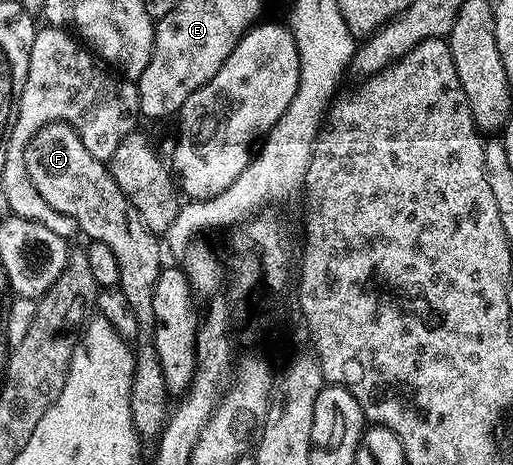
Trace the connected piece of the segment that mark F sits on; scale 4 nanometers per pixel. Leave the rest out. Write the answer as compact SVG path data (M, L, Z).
M64 122L46 126L31 139L27 152L27 171L35 190L41 192L47 204L72 218L80 231L84 235L88 234L86 237L90 241L109 244L113 256L117 256L117 264L121 268L117 289L125 296L125 300L129 300L129 308L133 308L139 325L139 334L133 340L135 376L129 407L131 422L135 425L132 427L140 439L158 439L169 417L169 395L165 388L165 376L161 372L161 360L157 360L153 316L153 288L165 265L160 239L149 228L145 228L137 208L133 208L121 188L117 188L117 180L113 180L108 163L93 156L93 152L89 152L89 148L85 148L80 140L79 133Z

